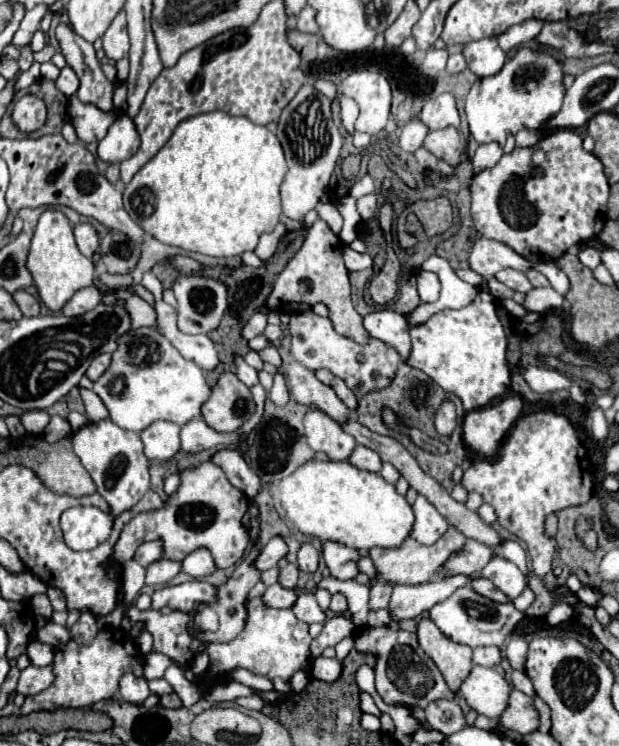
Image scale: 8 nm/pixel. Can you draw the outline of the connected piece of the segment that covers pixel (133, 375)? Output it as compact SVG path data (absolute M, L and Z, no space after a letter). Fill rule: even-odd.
M138 327L138 329L128 331L128 335L120 337L118 349L112 353L112 365L94 383L94 393L102 399L102 403L106 405L106 409L110 413L110 419L118 427L140 433L140 431L144 431L144 427L148 427L160 419L168 419L178 425L184 425L184 423L200 417L200 407L210 397L210 387L206 385L206 377L200 371L200 367L196 367L194 363L188 363L160 331L150 329L150 327Z

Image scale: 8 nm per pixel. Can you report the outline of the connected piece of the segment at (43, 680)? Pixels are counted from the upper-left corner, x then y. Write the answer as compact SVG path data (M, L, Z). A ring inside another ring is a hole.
M28 665L18 681L18 693L22 695L36 695L44 689L48 689L54 681L54 669L52 665L46 667L36 667L36 665Z

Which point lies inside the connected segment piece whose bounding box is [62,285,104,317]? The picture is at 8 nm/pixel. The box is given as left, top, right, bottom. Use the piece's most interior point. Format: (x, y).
(83, 300)

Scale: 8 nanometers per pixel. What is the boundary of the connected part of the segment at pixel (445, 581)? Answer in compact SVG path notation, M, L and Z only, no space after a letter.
M440 575L440 579L432 579L432 583L424 585L394 585L388 609L396 621L418 617L420 613L432 609L438 601L448 599L471 579L465 575Z

